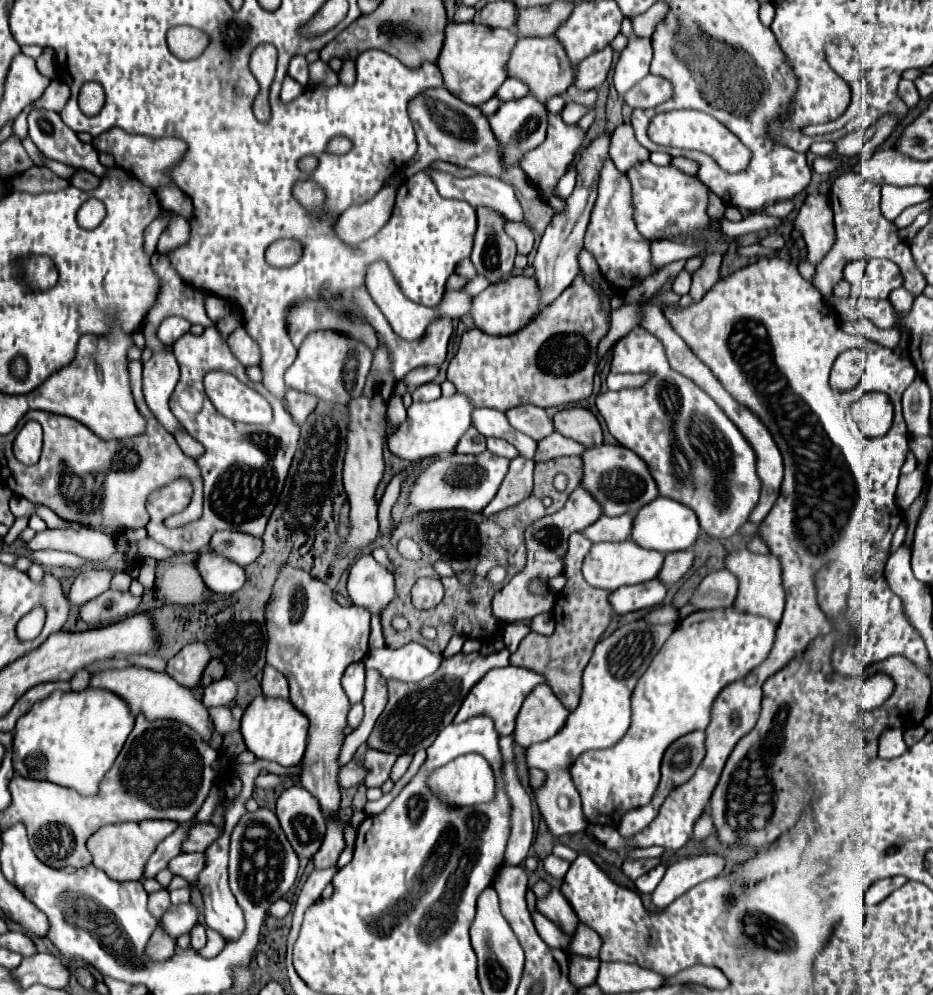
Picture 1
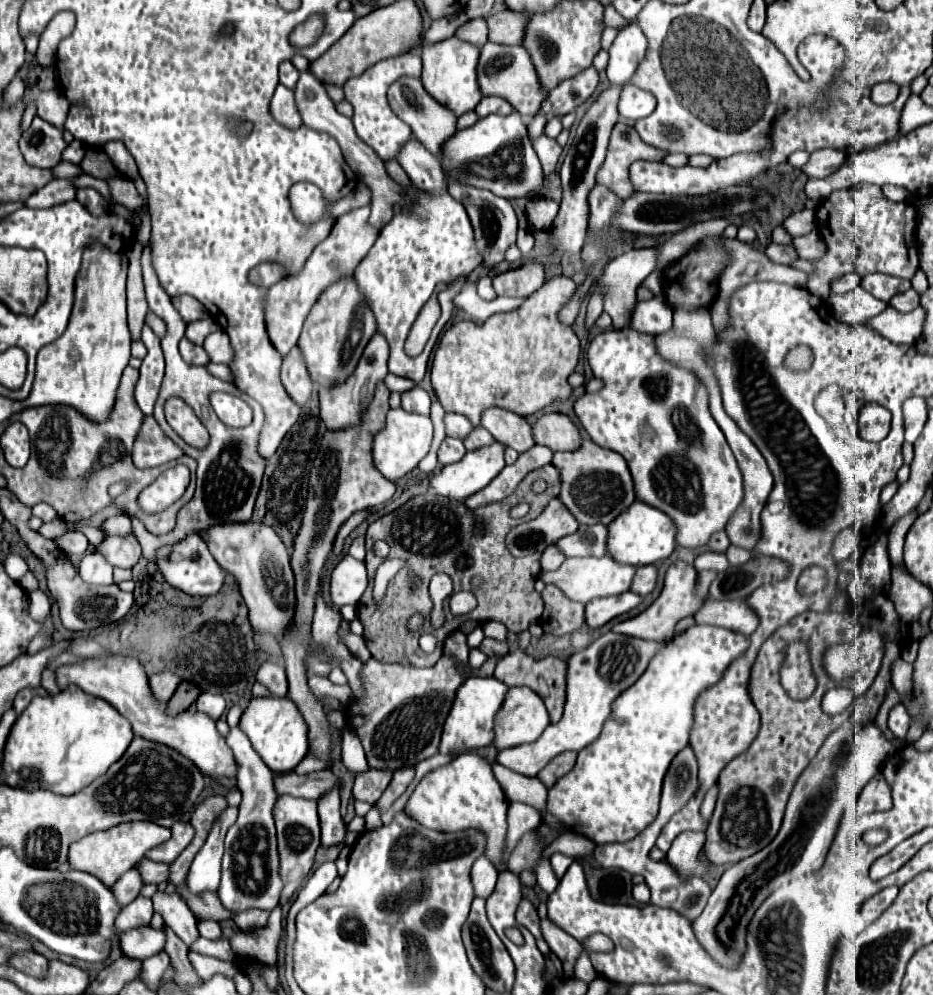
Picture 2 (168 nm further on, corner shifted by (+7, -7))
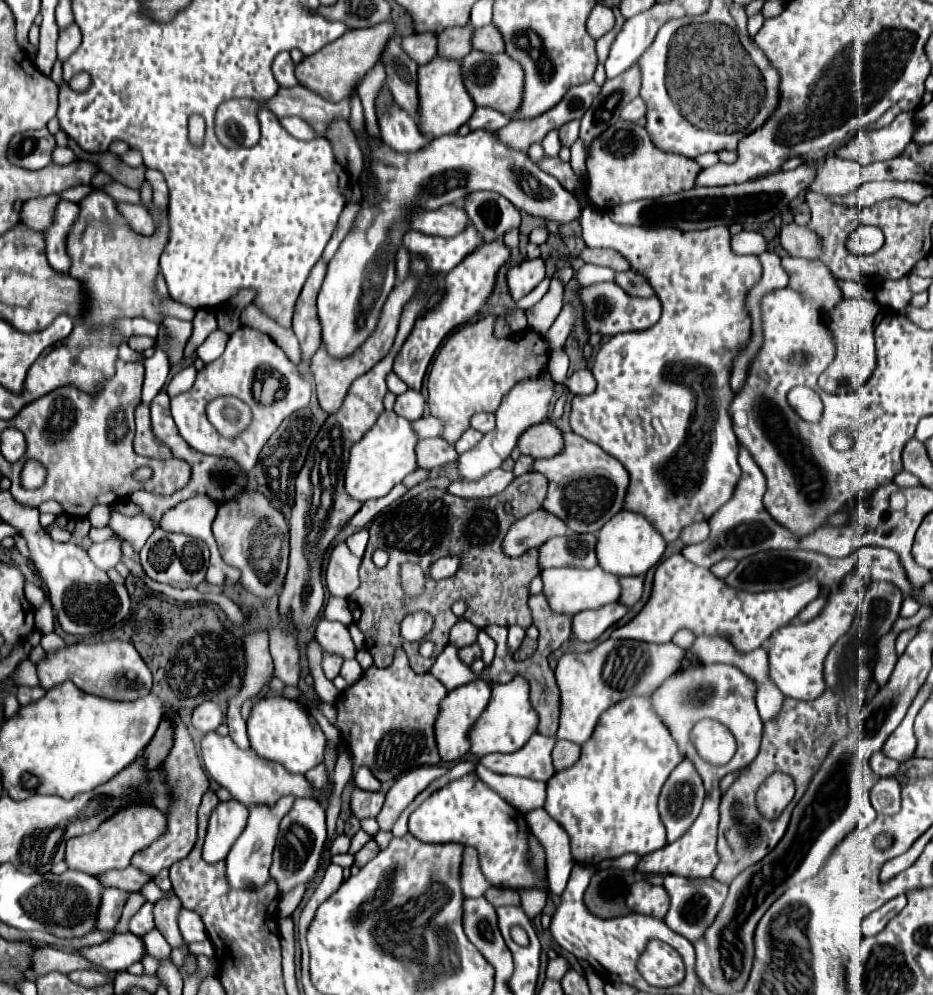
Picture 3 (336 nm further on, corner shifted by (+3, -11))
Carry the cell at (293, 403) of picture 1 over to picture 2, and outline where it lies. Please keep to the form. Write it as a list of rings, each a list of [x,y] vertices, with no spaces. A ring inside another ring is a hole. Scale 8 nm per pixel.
[[[297,345],[293,347],[293,351],[289,351],[289,355],[283,357],[281,381],[295,403],[307,403],[313,389],[313,379],[309,379],[309,371],[305,371],[305,361],[301,359],[301,349]]]

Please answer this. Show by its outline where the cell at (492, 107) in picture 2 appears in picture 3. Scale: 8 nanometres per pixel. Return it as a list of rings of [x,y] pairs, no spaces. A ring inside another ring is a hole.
[[[477,107],[477,111],[473,113],[473,119],[469,121],[471,129],[487,129],[487,131],[499,131],[501,127],[505,127],[505,123],[509,123],[509,115],[491,109],[491,107]]]

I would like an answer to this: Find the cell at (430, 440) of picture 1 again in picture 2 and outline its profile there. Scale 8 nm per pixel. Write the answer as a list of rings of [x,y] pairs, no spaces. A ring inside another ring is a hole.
[[[389,409],[385,427],[373,437],[373,451],[371,451],[371,455],[373,455],[375,467],[379,467],[377,471],[381,471],[381,475],[385,479],[389,479],[389,481],[397,481],[397,479],[405,477],[429,453],[431,437],[433,437],[431,417],[407,413],[403,409]]]

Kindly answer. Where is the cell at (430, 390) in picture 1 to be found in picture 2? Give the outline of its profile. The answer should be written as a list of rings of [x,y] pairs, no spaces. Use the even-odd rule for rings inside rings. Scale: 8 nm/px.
[[[415,385],[413,389],[409,389],[401,395],[401,409],[409,411],[409,413],[429,415],[429,407],[431,407],[429,393],[425,389],[421,389],[419,385]]]

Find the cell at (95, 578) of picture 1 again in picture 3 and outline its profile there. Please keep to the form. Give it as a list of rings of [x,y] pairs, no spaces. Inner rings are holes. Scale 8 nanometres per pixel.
[[[115,535],[113,539],[109,541],[103,541],[103,543],[97,543],[97,545],[91,545],[89,547],[89,557],[91,561],[101,569],[101,571],[109,571],[111,567],[115,567],[121,559],[121,539]]]

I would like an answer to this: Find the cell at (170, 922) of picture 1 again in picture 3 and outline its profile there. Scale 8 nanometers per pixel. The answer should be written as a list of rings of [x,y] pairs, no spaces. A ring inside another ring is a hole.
[[[117,933],[113,939],[97,945],[83,947],[79,953],[95,965],[101,965],[109,971],[127,971],[133,963],[141,961],[145,955],[145,943],[133,933]]]

